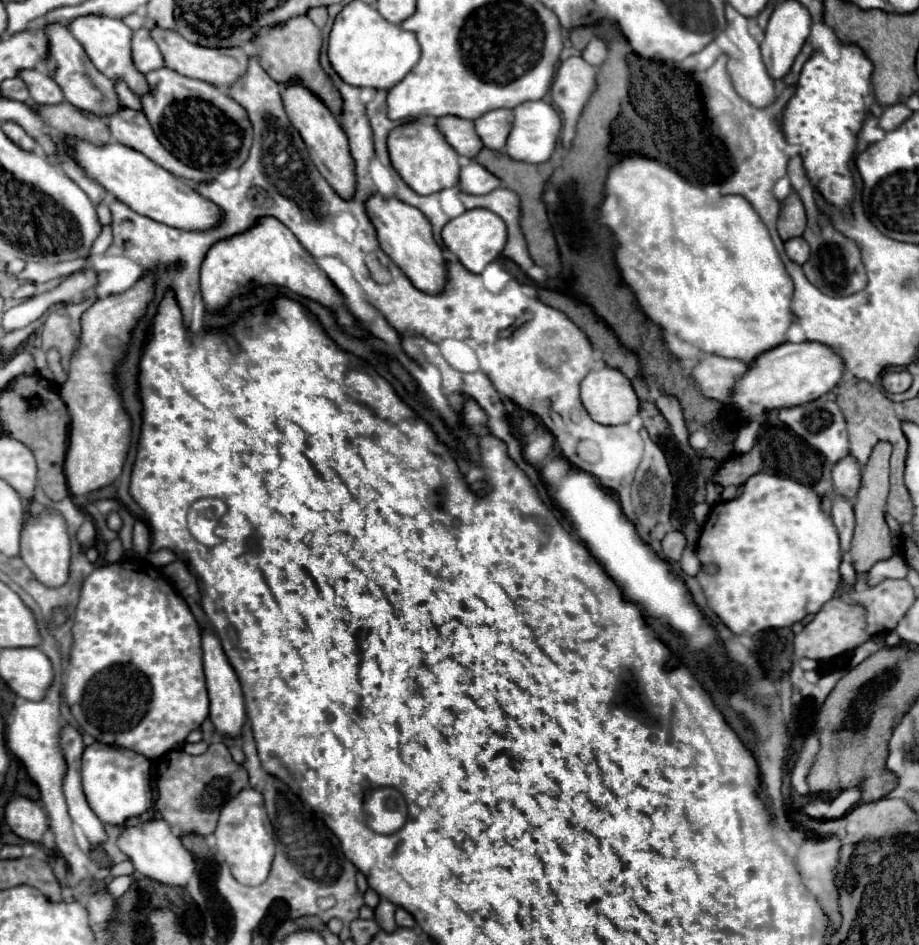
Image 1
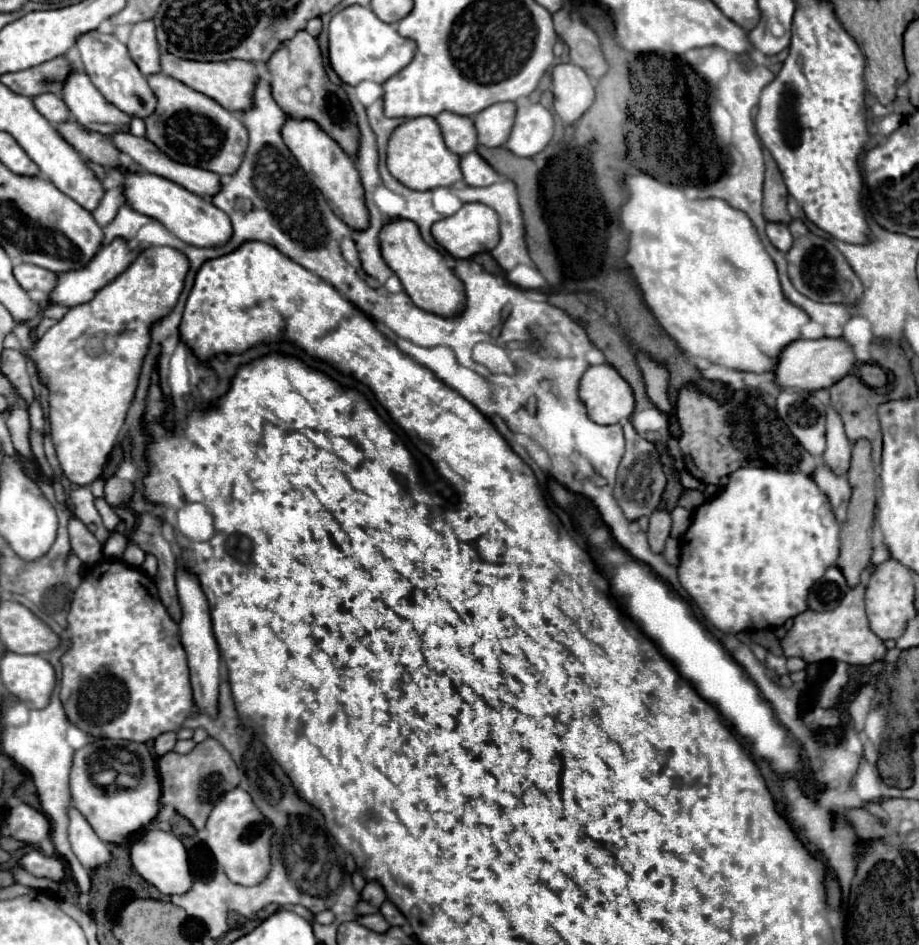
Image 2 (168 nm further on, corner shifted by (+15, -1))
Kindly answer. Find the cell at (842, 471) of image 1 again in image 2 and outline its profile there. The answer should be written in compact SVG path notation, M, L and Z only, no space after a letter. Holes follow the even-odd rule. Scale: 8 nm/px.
M833 406L827 408L827 450L823 462L837 474L845 474L851 462L851 440L843 430L843 420Z

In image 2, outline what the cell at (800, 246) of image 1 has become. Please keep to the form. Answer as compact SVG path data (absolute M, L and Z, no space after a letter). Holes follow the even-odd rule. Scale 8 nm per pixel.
M767 222L767 236L773 242L773 246L779 248L781 252L787 252L789 246L793 244L791 232L783 222Z

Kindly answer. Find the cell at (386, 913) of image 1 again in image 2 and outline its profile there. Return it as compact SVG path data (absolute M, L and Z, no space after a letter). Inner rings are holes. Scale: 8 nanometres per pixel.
M367 882L365 888L363 888L363 892L361 892L361 896L363 896L363 900L371 902L371 904L377 906L377 908L379 908L379 906L385 902L385 898L387 898L387 894L385 894L385 890L383 890L383 886L381 886L379 882Z

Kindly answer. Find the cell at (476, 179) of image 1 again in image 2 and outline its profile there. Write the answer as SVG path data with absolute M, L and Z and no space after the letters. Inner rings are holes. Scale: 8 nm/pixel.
M475 150L461 158L461 172L469 186L489 186L501 180L501 176Z

